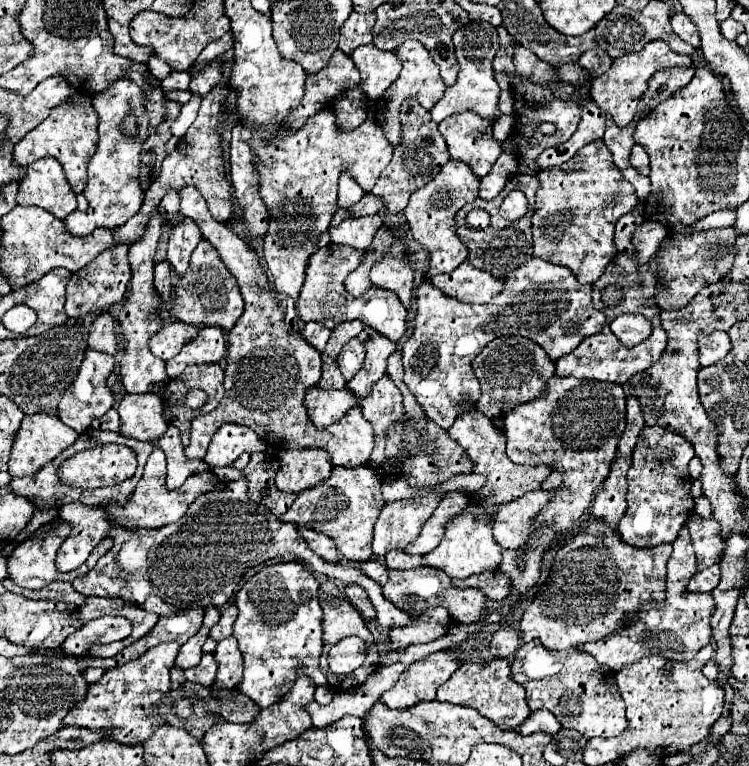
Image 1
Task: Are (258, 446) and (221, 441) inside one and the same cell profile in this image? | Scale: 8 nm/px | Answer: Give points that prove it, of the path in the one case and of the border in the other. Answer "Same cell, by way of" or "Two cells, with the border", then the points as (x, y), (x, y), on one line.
Same cell, by way of (229, 441)

